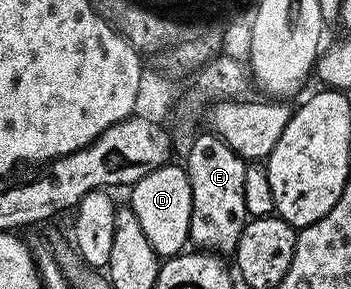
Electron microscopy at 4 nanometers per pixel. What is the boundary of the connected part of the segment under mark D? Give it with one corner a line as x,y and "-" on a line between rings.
176,162
163,164
158,170
150,170
146,178
131,185
130,206
138,218
142,231
150,246
154,246
157,256
167,258
183,253
189,247
190,216
192,214
192,195
190,178
183,167

